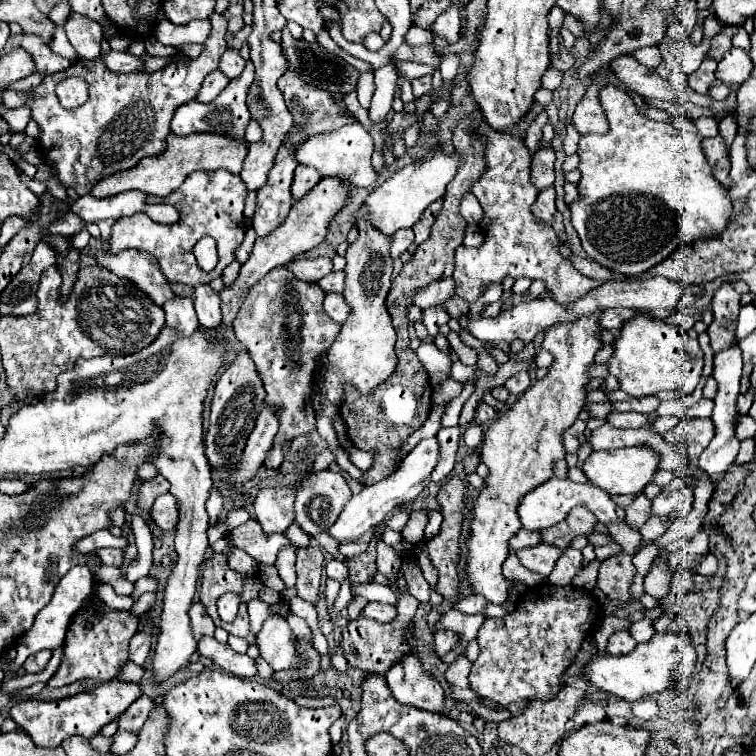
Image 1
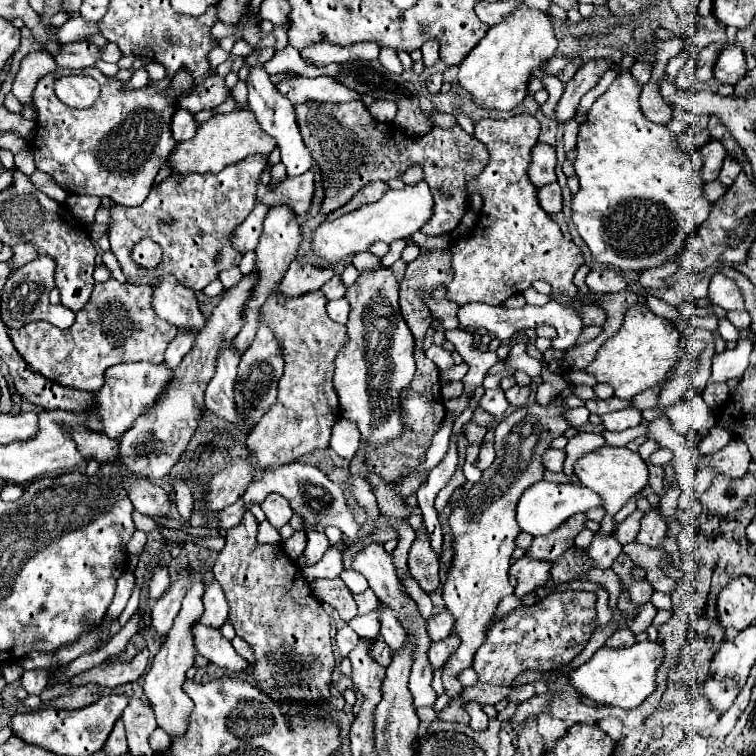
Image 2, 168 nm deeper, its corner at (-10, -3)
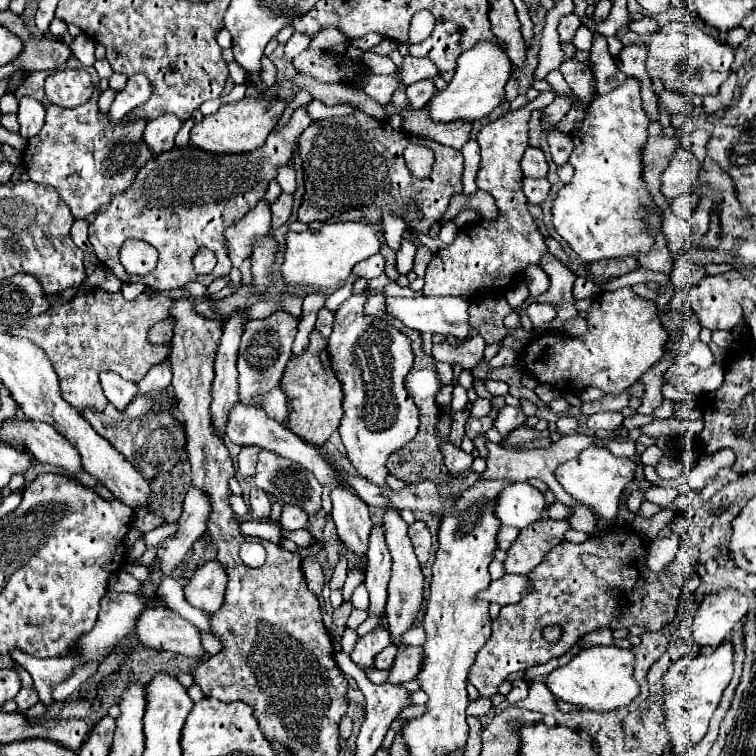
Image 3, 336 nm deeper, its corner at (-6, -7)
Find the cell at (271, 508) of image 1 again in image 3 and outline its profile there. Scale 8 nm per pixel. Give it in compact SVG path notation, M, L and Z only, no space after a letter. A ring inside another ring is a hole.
M254 487L250 491L250 513L256 519L266 519L266 517L270 517L270 507L272 507L272 503L270 503L268 495L262 489Z

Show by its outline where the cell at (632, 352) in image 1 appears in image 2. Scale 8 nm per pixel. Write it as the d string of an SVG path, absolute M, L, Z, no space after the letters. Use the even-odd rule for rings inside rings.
M638 295L638 301L628 307L620 329L606 339L594 361L584 371L596 377L598 383L612 385L616 397L632 399L636 393L664 381L666 373L670 373L674 363L680 361L682 353L678 347L678 337L678 329L668 319L654 315L646 305L646 297Z

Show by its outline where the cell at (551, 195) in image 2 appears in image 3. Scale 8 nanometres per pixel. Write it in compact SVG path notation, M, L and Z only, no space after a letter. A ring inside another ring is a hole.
M524 179L524 195L532 205L542 205L550 193L548 179Z

